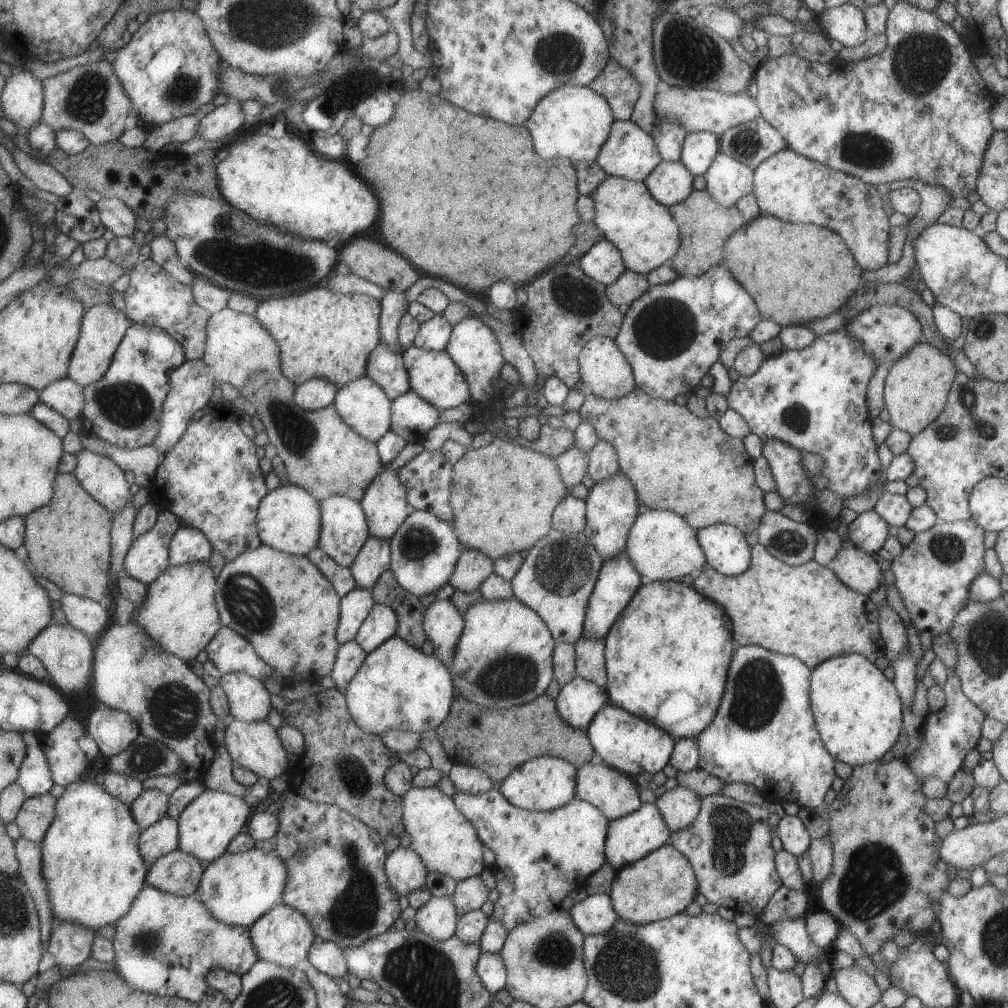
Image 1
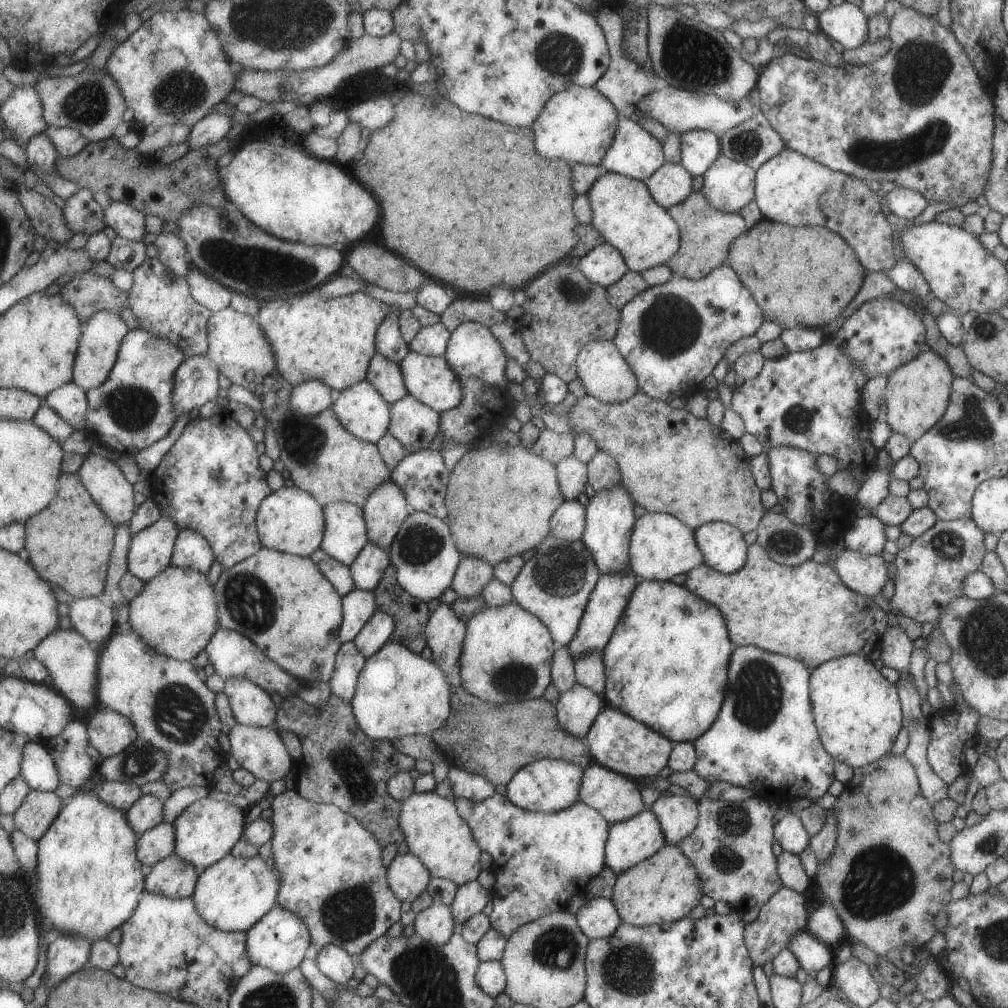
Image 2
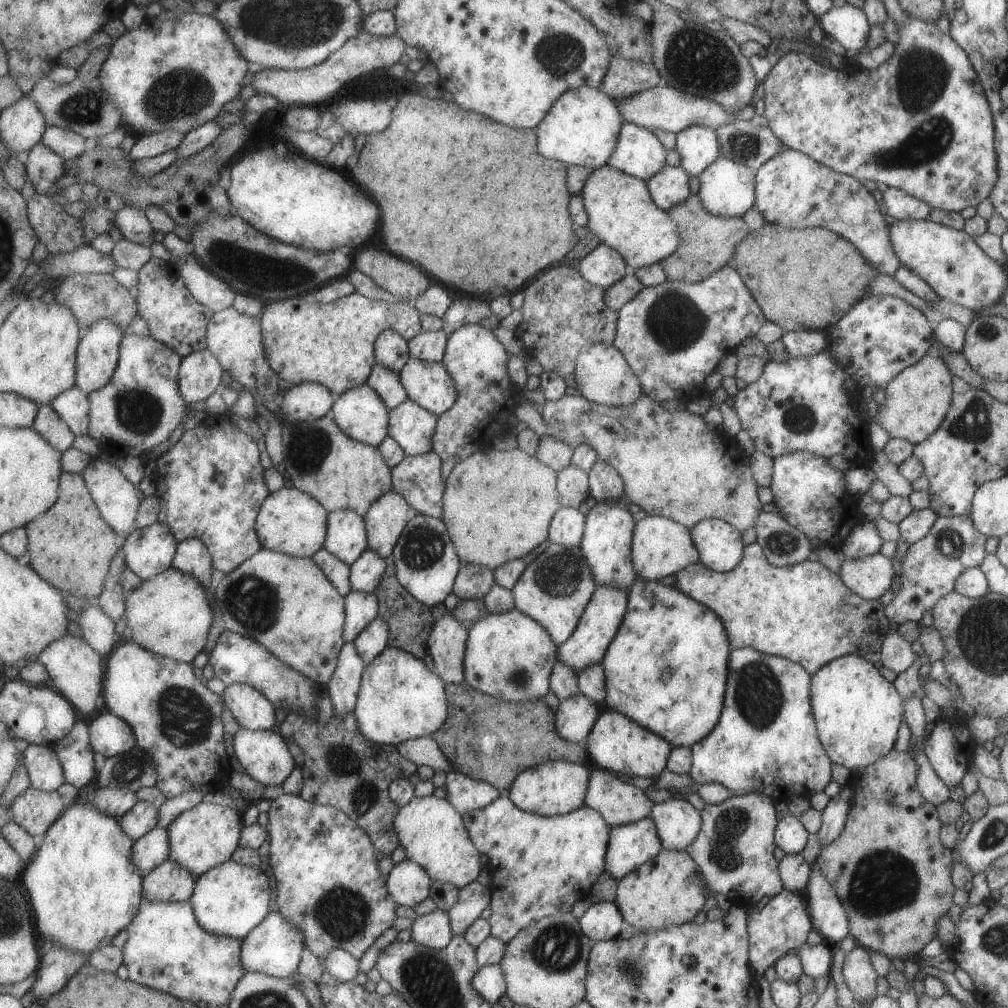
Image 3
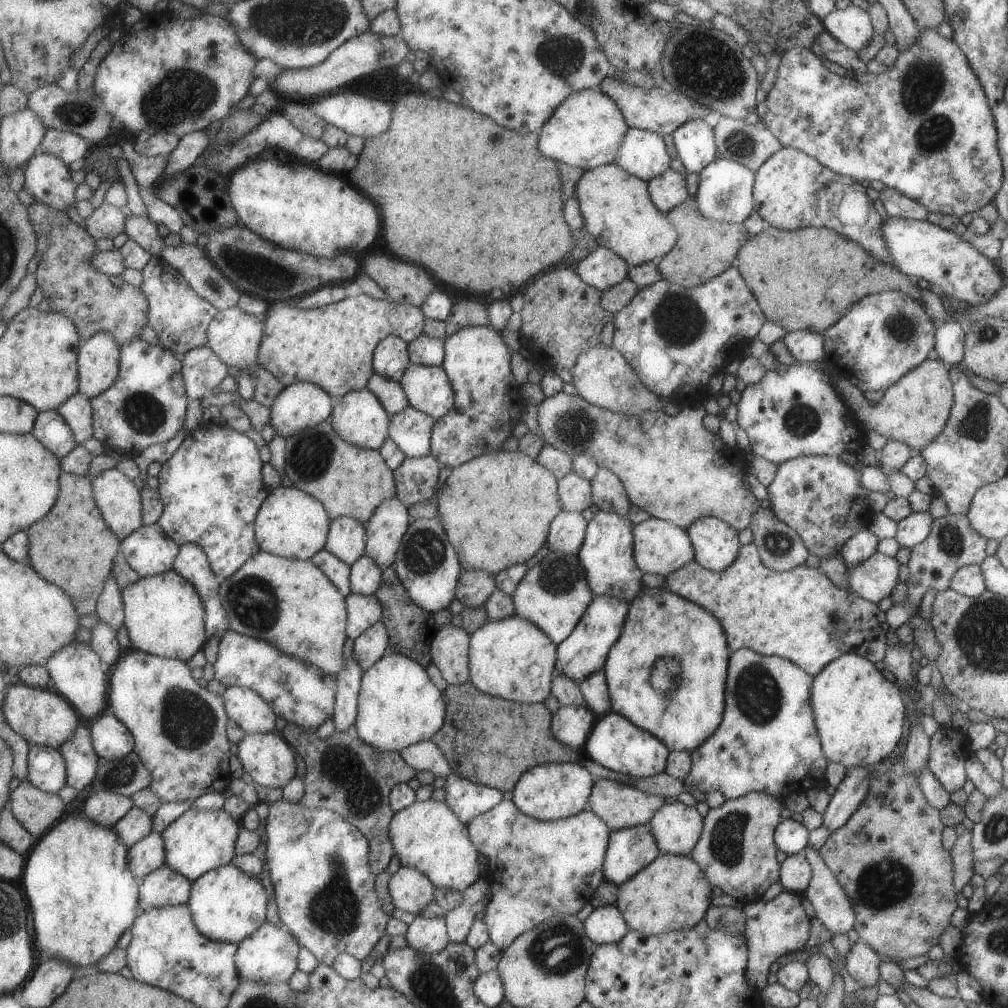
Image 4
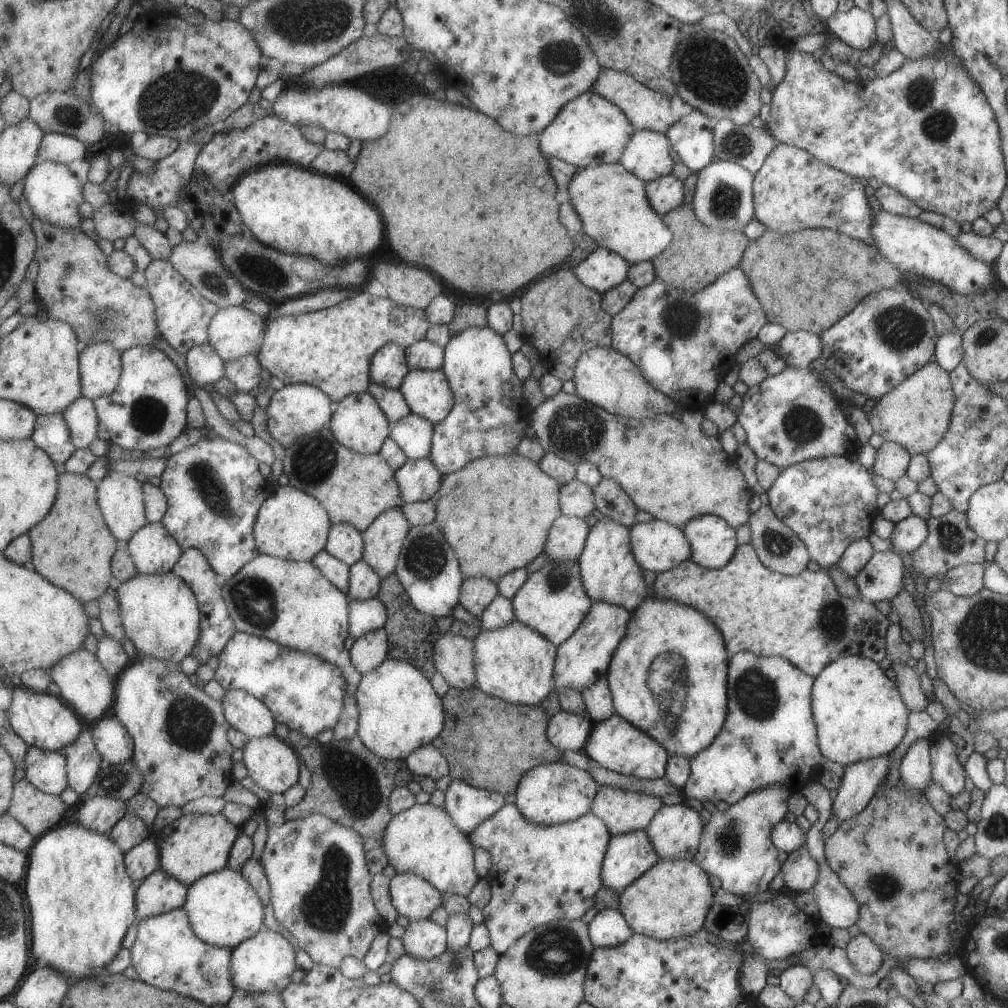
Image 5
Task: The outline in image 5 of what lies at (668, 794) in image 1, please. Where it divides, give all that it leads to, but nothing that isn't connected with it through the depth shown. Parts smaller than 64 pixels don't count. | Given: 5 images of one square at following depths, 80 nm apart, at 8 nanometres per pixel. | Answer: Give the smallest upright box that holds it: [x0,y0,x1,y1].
[644,804,702,860]

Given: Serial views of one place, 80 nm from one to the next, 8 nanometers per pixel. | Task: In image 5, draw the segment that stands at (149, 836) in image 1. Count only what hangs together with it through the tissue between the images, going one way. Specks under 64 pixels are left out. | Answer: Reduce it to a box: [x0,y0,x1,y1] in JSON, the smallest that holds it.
[126,834,161,885]

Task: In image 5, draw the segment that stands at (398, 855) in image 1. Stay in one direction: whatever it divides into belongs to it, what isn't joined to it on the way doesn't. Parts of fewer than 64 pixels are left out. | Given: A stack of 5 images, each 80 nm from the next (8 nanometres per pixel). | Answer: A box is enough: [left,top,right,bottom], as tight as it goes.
[388,873,441,921]

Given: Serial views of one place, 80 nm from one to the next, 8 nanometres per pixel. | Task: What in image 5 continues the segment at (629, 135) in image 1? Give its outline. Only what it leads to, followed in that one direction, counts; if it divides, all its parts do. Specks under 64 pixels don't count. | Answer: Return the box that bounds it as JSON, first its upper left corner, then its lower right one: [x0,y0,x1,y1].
[618,129,674,183]

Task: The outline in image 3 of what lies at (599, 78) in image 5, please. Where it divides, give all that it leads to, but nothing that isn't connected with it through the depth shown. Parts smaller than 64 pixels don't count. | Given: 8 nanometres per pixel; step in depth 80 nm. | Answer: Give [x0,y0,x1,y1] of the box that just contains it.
[616,86,755,134]

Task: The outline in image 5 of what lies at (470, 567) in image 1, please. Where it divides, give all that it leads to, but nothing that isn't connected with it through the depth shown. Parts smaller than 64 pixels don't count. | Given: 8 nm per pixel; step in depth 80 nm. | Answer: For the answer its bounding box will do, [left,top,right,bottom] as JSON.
[458,577,498,617]

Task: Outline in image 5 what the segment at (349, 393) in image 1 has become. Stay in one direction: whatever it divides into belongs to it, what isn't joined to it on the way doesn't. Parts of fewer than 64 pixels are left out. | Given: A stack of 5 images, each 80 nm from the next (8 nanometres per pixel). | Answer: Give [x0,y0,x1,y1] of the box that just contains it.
[328,391,390,455]

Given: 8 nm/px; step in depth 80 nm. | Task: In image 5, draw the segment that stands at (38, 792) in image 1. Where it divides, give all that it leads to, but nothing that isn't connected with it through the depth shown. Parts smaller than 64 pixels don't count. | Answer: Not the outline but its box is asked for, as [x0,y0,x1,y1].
[25,747,70,795]

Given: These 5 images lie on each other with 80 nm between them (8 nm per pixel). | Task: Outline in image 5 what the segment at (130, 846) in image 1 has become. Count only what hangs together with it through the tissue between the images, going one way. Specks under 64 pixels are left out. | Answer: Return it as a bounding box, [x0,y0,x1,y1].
[24,821,138,983]

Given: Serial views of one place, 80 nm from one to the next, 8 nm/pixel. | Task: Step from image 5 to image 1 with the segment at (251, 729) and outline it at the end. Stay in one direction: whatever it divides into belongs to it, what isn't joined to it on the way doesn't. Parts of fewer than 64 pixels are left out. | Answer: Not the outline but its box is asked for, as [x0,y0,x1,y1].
[219,672,269,722]

